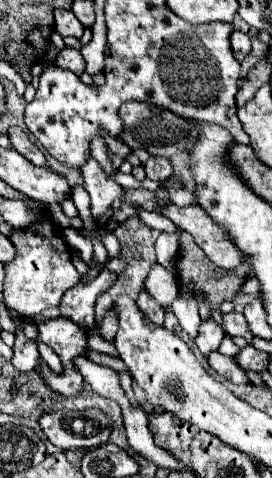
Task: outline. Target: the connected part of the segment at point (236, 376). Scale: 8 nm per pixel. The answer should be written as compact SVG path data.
M217 352L209 354L209 366L223 378L231 380L233 384L249 384L247 374L233 362L231 356L221 356Z

